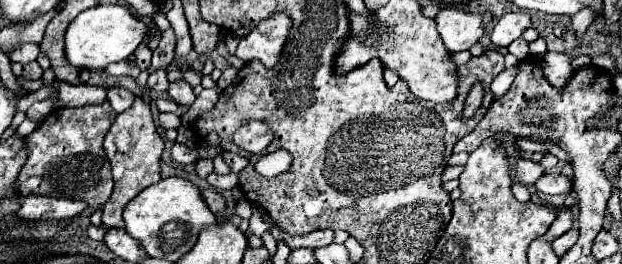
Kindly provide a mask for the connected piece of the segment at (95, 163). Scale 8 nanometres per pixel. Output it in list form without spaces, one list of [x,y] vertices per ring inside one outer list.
[[[104,100],[102,104],[86,104],[78,108],[60,108],[54,110],[28,138],[28,160],[16,180],[16,188],[22,196],[26,194],[42,194],[42,196],[64,196],[70,200],[84,200],[92,206],[102,206],[112,196],[112,170],[108,164],[108,158],[102,150],[102,140],[106,132],[110,130],[112,122],[116,118],[116,112],[110,108],[110,102]]]

